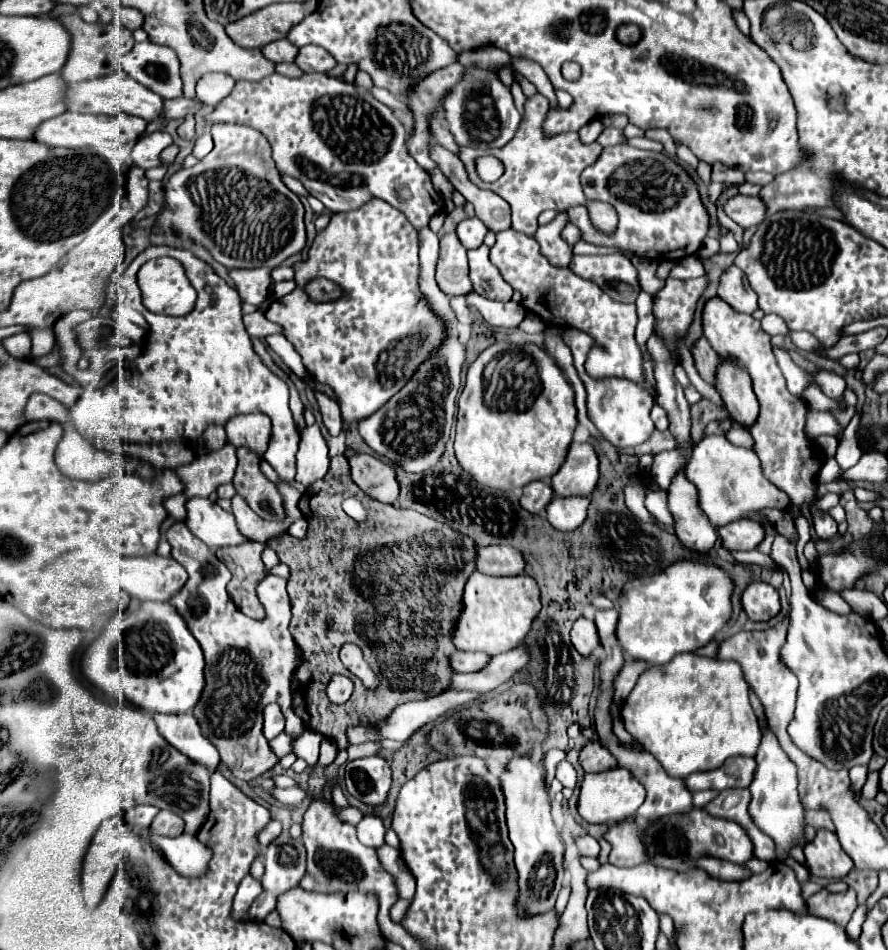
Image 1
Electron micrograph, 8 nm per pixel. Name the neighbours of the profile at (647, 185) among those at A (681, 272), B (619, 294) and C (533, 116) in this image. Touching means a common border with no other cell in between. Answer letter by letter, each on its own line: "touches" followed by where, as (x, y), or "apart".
A: touches (684, 257)
B: touches (624, 252)
C: touches (595, 199)

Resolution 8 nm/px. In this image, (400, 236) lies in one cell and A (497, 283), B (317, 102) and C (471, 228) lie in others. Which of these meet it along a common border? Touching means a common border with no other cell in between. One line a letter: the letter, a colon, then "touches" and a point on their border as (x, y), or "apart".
A: apart
B: touches (384, 202)
C: apart

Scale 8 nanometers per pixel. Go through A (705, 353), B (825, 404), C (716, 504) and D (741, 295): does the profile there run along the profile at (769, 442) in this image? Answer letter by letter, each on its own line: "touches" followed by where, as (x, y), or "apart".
A: touches (711, 346)
B: touches (805, 401)
C: touches (771, 480)
D: touches (732, 307)

